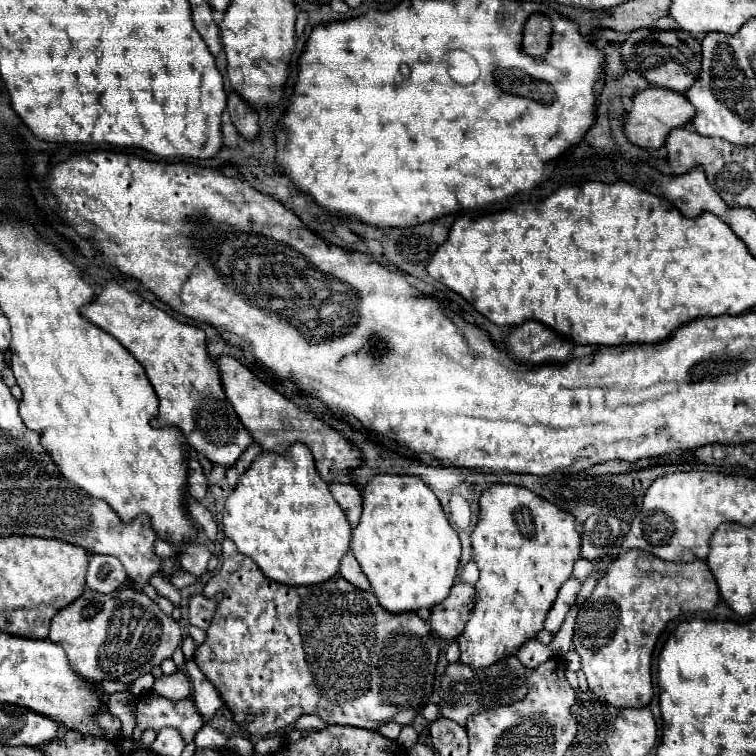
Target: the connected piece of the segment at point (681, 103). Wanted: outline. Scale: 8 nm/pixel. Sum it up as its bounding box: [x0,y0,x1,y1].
[623,87,695,149]

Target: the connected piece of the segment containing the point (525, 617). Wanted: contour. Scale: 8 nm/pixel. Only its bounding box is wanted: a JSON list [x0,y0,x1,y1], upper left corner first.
[459,485,581,665]

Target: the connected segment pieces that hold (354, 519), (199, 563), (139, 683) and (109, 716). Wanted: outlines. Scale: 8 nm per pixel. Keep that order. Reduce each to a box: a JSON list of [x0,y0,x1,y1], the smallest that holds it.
[[329,483,361,527],[179,543,211,577],[127,673,155,697],[97,709,121,741]]

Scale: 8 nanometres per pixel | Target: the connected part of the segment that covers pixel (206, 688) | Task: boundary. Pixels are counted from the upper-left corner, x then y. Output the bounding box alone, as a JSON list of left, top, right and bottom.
[183,659,223,719]

